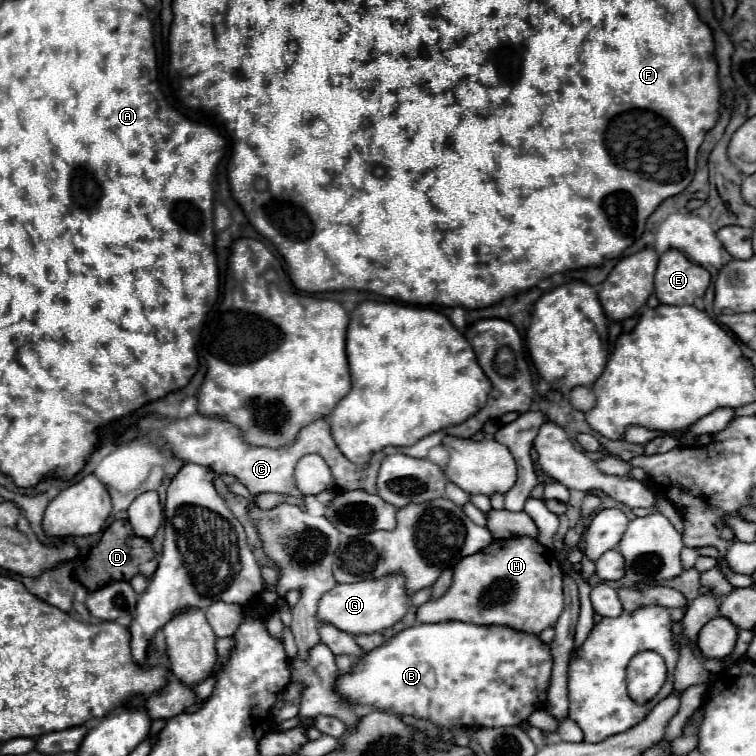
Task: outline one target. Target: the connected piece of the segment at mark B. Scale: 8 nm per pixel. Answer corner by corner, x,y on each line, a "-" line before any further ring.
438,622
438,624
420,624
402,630
400,634
392,636
382,648
374,648
374,652
368,652
364,658
360,658
360,664
352,668
350,674
342,674
338,678
338,694
352,704
370,704
380,710
388,710
394,714
410,714
414,718
426,718
442,728
508,728
518,726
520,722
528,720
534,710
544,708
548,686
550,686
550,674
552,674
552,654
550,644
544,644
538,634
528,634
522,630
514,630
510,626
478,626
468,622

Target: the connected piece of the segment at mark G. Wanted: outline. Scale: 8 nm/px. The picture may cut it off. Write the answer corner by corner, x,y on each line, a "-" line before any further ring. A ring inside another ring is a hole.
398,574
386,576
382,580
362,580
358,584
336,584
318,600
316,620
322,624
332,624
338,630
354,636
376,634
402,620
408,610
408,604
410,598
404,590
404,578

